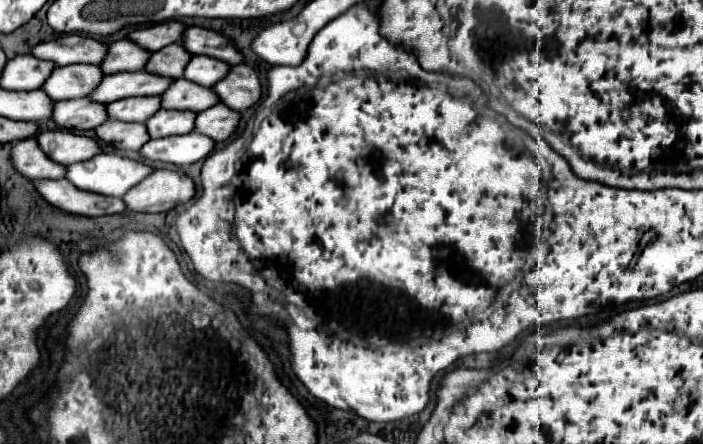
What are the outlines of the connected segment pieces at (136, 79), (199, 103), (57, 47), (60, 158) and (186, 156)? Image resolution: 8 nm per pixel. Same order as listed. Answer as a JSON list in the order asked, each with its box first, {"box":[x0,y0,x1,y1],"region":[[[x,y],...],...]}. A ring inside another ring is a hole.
[{"box":[88,72,172,104],"region":[[[120,72],[104,76],[102,82],[88,94],[88,98],[98,104],[108,104],[130,96],[158,96],[168,82],[172,80],[152,78],[152,74],[144,72]]]},{"box":[160,78,220,112],"region":[[[186,78],[174,80],[168,90],[160,96],[162,108],[166,110],[190,110],[190,112],[202,112],[220,100],[210,92],[210,88],[196,86],[188,82]]]},{"box":[30,34,106,66],"region":[[[66,34],[52,42],[36,44],[30,50],[30,54],[40,60],[50,60],[56,66],[68,66],[68,64],[76,64],[76,62],[96,64],[96,62],[100,62],[100,58],[104,58],[104,50],[106,50],[106,44],[102,44],[90,36]]]},{"box":[36,130,100,166],"region":[[[46,130],[36,138],[36,142],[50,160],[62,166],[88,160],[100,152],[96,140],[68,130]]]},{"box":[138,132,214,166],"region":[[[190,132],[184,136],[168,136],[160,140],[148,140],[138,152],[144,160],[166,162],[176,166],[190,166],[198,160],[204,160],[214,148],[214,142],[208,136]]]}]

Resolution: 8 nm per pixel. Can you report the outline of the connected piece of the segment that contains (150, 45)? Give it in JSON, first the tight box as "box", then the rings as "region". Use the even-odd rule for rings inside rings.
{"box":[126,20,186,52],"region":[[[168,20],[168,22],[160,22],[156,26],[150,26],[150,28],[136,28],[126,38],[130,42],[134,42],[136,46],[140,46],[142,50],[156,52],[156,50],[160,50],[160,48],[164,48],[168,44],[178,42],[184,28],[186,26],[182,22]]]}

